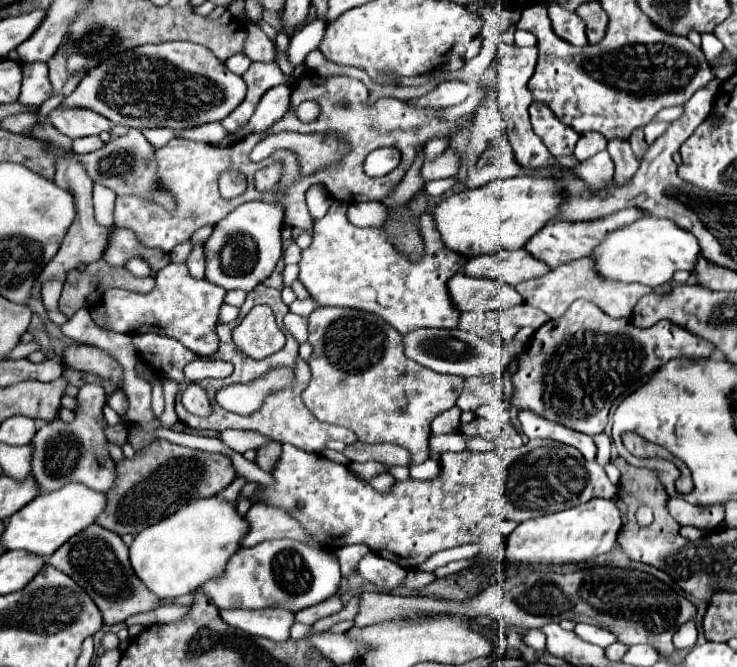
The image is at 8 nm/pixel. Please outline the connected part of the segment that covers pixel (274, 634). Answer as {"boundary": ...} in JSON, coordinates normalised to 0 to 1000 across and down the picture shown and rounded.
{"boundary":[[[301,913],[299,925],[309,937],[328,943],[331,949],[361,955],[374,964],[391,961],[391,943],[399,931],[399,922],[388,913],[355,913],[355,916]]]}

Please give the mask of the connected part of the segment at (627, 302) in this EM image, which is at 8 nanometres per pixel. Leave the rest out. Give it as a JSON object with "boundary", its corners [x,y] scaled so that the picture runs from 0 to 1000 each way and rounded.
{"boundary":[[[798,385],[792,388],[782,388],[782,391],[771,391],[749,406],[744,406],[741,412],[730,415],[730,418],[719,418],[711,424],[700,427],[700,436],[708,442],[714,457],[730,460],[735,463],[746,478],[757,478],[760,472],[765,472],[765,466],[782,451],[782,448],[795,448],[803,451],[806,457],[811,457],[825,475],[841,478],[841,475],[855,475],[863,451],[868,445],[874,445],[877,439],[885,439],[885,433],[877,433],[874,427],[839,427],[833,421],[817,421],[806,406],[803,406],[803,391]]]}

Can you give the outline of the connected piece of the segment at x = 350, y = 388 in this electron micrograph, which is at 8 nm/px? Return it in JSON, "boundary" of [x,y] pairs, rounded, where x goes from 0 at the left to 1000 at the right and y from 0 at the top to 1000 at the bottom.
{"boundary":[[[431,460],[426,463],[421,472],[418,472],[418,514],[423,517],[423,532],[418,538],[418,547],[421,547],[421,556],[423,556],[423,568],[421,568],[421,577],[415,580],[415,586],[410,589],[410,601],[412,607],[426,619],[429,628],[440,631],[440,634],[450,634],[450,637],[461,637],[461,640],[469,640],[475,646],[480,646],[486,652],[486,661],[491,664],[535,664],[535,667],[543,667],[543,670],[551,670],[556,679],[559,679],[559,694],[573,694],[583,685],[583,673],[581,673],[581,655],[583,655],[583,634],[592,622],[597,622],[600,616],[605,613],[613,613],[621,592],[627,589],[627,580],[630,580],[630,565],[621,565],[621,562],[597,562],[597,559],[589,559],[562,541],[556,541],[554,535],[548,535],[545,529],[545,502],[532,493],[524,481],[518,481],[513,472],[507,469],[497,469],[497,466],[483,466],[483,463],[464,463],[464,460]]]}

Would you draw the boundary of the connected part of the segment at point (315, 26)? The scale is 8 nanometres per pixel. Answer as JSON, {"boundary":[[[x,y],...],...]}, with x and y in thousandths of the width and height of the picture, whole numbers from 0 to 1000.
{"boundary":[[[429,28],[429,31],[423,31],[423,34],[415,34],[407,46],[402,46],[402,49],[393,55],[393,67],[391,67],[391,76],[388,76],[388,88],[391,88],[399,100],[412,97],[415,82],[431,70],[431,64],[437,61],[440,40],[442,40],[442,34]]]}

